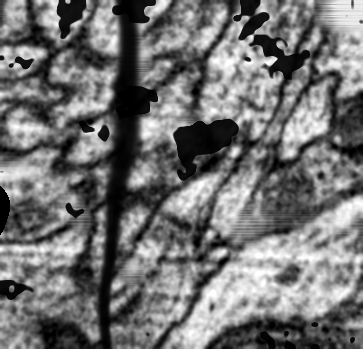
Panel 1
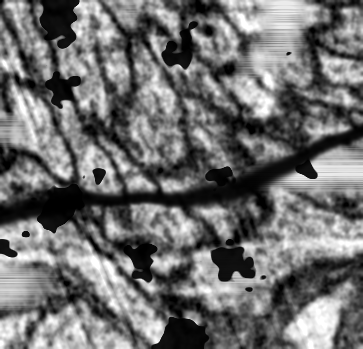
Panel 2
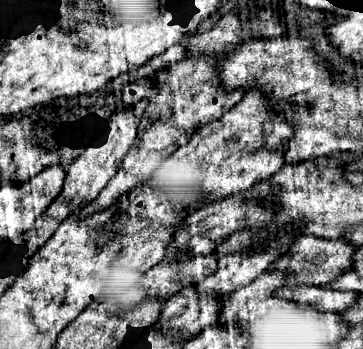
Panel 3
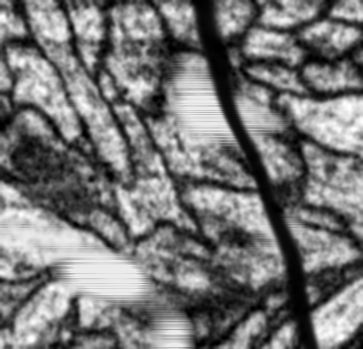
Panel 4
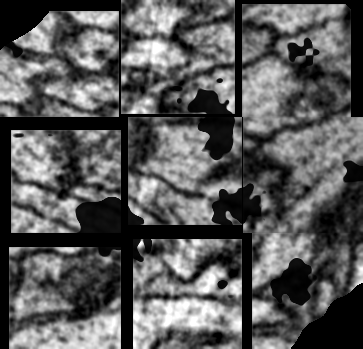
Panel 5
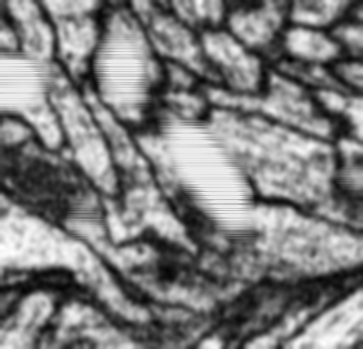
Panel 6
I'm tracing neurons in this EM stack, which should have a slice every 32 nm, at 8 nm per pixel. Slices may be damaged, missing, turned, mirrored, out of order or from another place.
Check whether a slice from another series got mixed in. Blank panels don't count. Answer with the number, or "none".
none

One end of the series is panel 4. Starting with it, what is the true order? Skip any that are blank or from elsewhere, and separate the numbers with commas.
4, 6, 5, 2, 3, 1

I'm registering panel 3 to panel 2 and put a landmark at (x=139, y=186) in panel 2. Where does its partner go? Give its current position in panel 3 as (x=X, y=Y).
(x=133, y=170)

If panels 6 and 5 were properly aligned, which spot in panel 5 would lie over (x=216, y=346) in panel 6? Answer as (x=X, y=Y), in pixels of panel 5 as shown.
(x=328, y=283)

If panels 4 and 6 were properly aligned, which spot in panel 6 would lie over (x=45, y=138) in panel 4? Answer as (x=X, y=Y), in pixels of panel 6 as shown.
(x=25, y=142)

